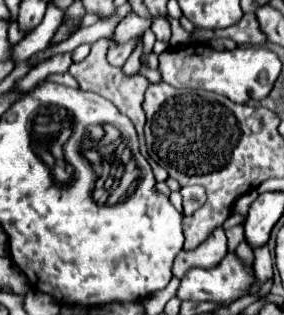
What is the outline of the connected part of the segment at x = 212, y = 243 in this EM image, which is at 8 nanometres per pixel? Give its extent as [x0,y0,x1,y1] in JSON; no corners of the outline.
[173,226,227,280]

